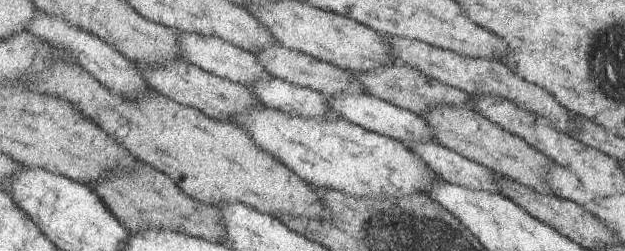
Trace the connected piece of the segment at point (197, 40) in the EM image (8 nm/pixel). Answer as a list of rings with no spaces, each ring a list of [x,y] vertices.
[[[178,32],[180,33],[180,49],[183,50],[182,60],[187,63],[197,65],[221,79],[226,78],[247,87],[252,87],[257,80],[271,76],[264,66],[260,65],[253,51],[243,50],[239,46],[214,36],[203,36],[194,32]]]

